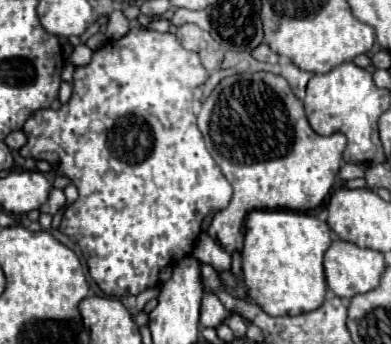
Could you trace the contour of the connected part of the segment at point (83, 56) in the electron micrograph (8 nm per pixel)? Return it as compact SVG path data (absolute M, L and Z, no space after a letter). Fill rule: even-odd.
M78 45L78 47L74 47L74 53L70 57L70 63L74 63L76 67L88 65L90 63L90 57L92 57L92 51L86 45Z

